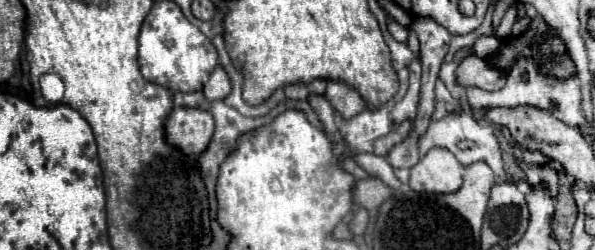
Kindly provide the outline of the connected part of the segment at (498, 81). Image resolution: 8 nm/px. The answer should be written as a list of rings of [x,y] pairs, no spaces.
[[[472,54],[464,58],[456,68],[456,82],[464,88],[478,86],[482,90],[500,90],[506,84],[506,74]]]

